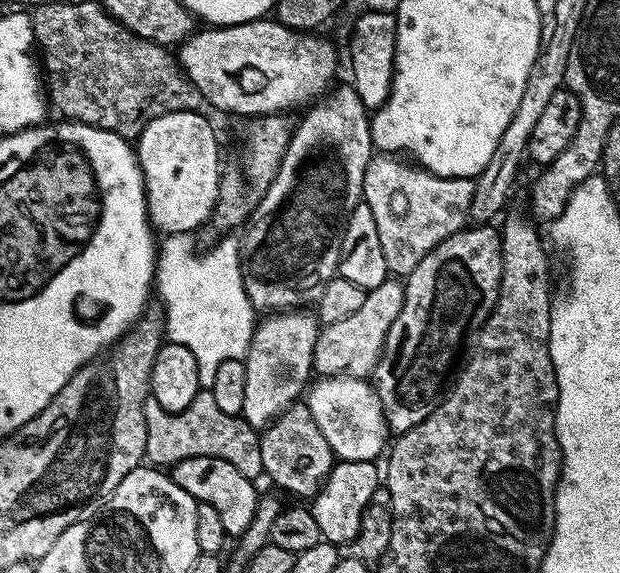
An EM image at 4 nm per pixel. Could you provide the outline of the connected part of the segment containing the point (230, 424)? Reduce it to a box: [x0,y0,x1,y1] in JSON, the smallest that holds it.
[144,391,263,479]

